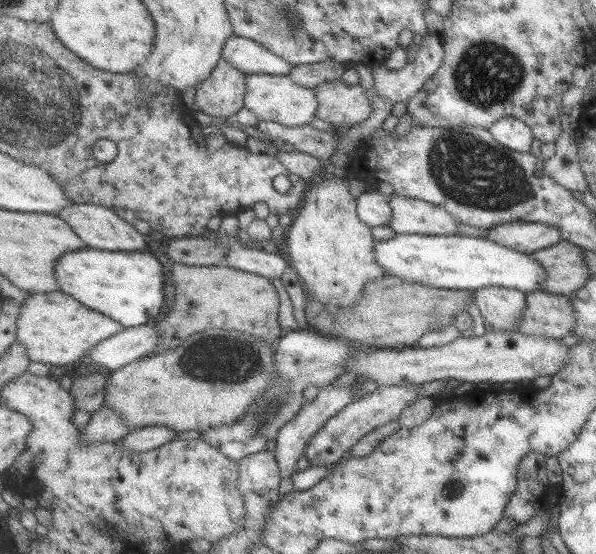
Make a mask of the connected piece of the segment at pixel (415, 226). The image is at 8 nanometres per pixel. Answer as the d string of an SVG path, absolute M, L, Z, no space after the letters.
M391 194L393 220L390 228L397 234L455 235L460 222L443 206L435 206L407 196Z

